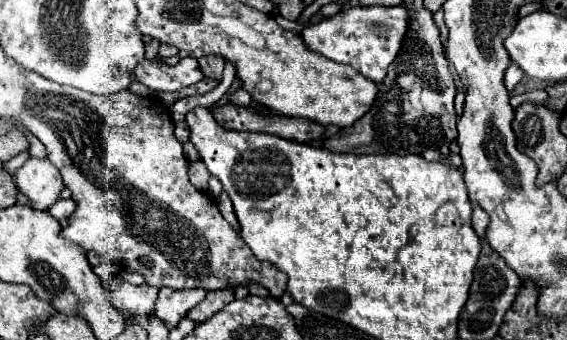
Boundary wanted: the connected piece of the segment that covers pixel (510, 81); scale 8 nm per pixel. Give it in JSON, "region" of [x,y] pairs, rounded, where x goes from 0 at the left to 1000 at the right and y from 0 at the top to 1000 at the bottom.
{"region":[[[901,185],[898,203],[891,209],[891,256],[901,268],[919,232],[922,232],[922,209],[908,185]]]}

